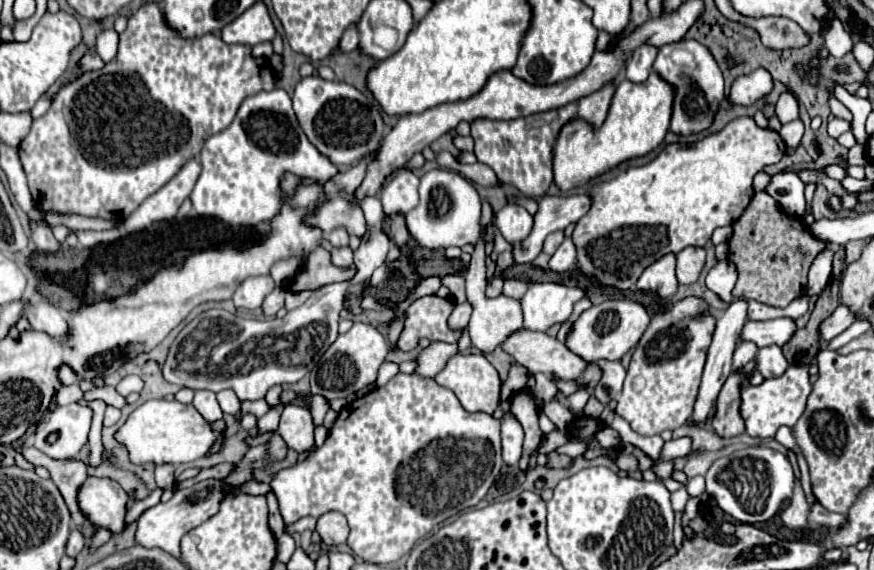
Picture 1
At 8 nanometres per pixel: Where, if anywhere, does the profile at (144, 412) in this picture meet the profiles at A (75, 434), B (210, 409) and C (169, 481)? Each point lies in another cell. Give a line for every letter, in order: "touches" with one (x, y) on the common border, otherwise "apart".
A: apart
B: touches (203, 417)
C: touches (166, 465)

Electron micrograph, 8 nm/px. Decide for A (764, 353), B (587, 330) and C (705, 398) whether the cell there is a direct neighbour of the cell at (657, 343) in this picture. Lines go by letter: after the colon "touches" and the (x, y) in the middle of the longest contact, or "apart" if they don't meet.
A: apart
B: touches (639, 341)
C: touches (700, 377)

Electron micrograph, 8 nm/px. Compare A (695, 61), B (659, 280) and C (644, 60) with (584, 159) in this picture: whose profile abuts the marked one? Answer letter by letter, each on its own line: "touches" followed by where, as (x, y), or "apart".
A: touches (672, 94)
B: apart
C: touches (637, 82)

